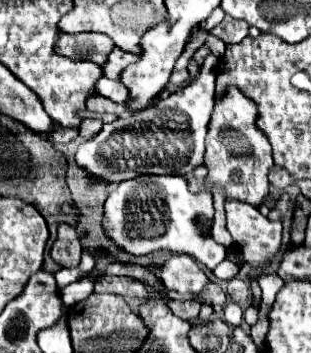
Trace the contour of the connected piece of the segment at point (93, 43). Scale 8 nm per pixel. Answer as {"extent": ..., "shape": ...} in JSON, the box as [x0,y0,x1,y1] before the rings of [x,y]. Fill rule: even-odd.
{"extent":[55,33,115,65],"shape":[[[61,33],[55,49],[57,53],[71,59],[87,59],[105,65],[105,59],[115,49],[115,45],[109,37],[101,33],[77,33],[77,35]]]}

